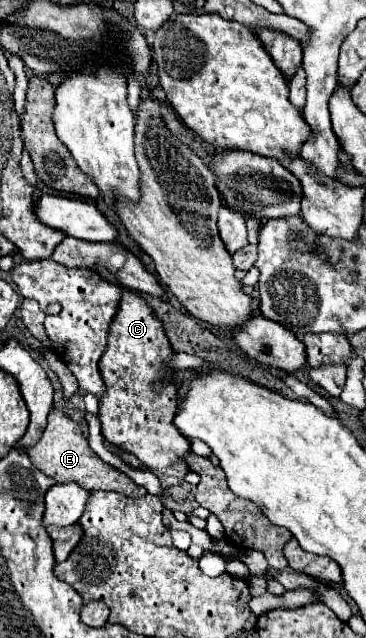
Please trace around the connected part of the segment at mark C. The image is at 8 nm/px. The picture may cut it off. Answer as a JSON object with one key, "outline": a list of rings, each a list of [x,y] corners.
{"outline":[[[124,290],[118,314],[110,326],[108,348],[98,364],[106,386],[104,394],[100,396],[102,436],[108,444],[136,456],[148,470],[184,478],[190,472],[186,456],[192,450],[190,440],[184,438],[172,424],[176,412],[176,386],[168,384],[160,396],[156,396],[152,388],[158,372],[166,374],[170,370],[166,364],[170,354],[170,342],[152,308],[146,306],[138,294]]]}

